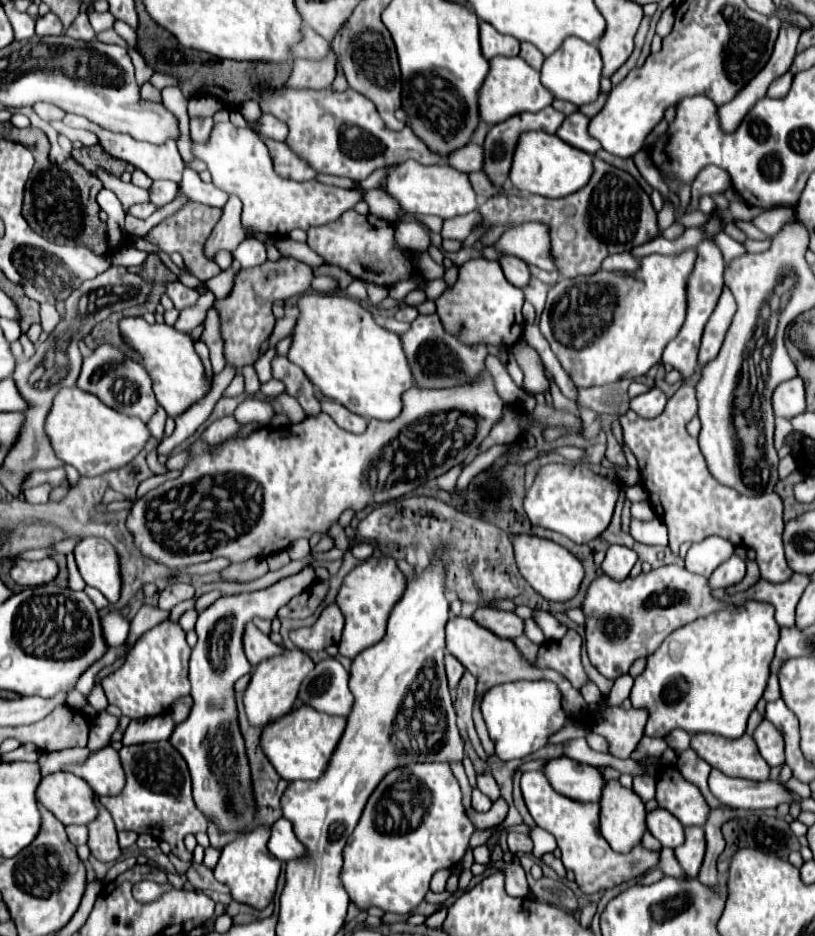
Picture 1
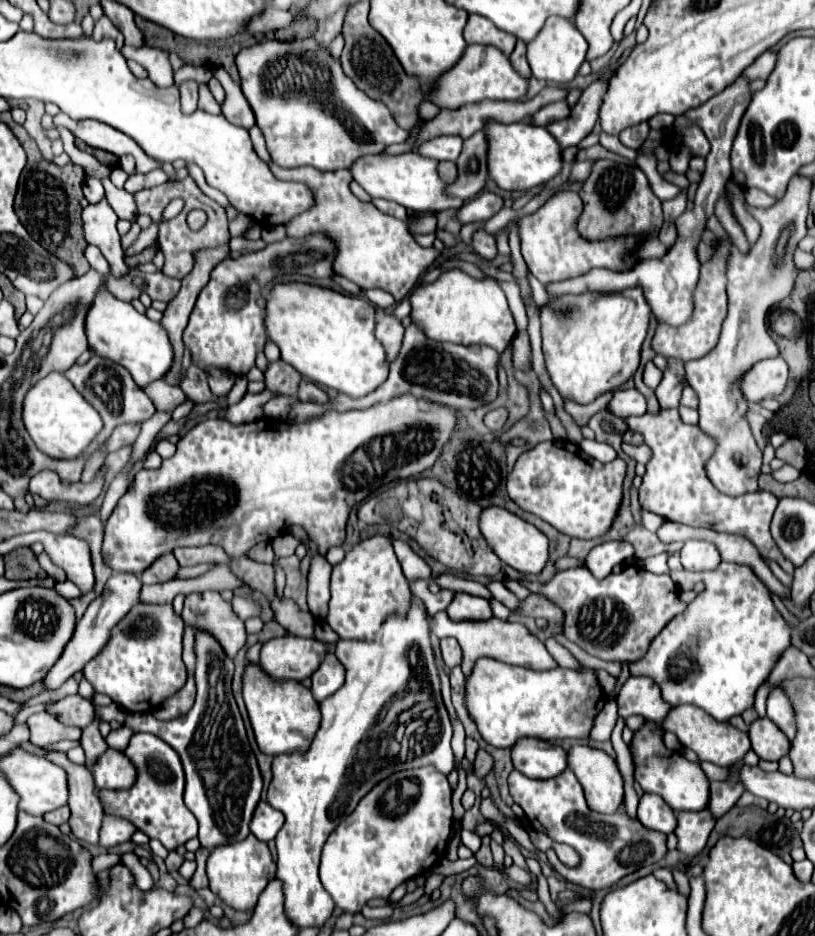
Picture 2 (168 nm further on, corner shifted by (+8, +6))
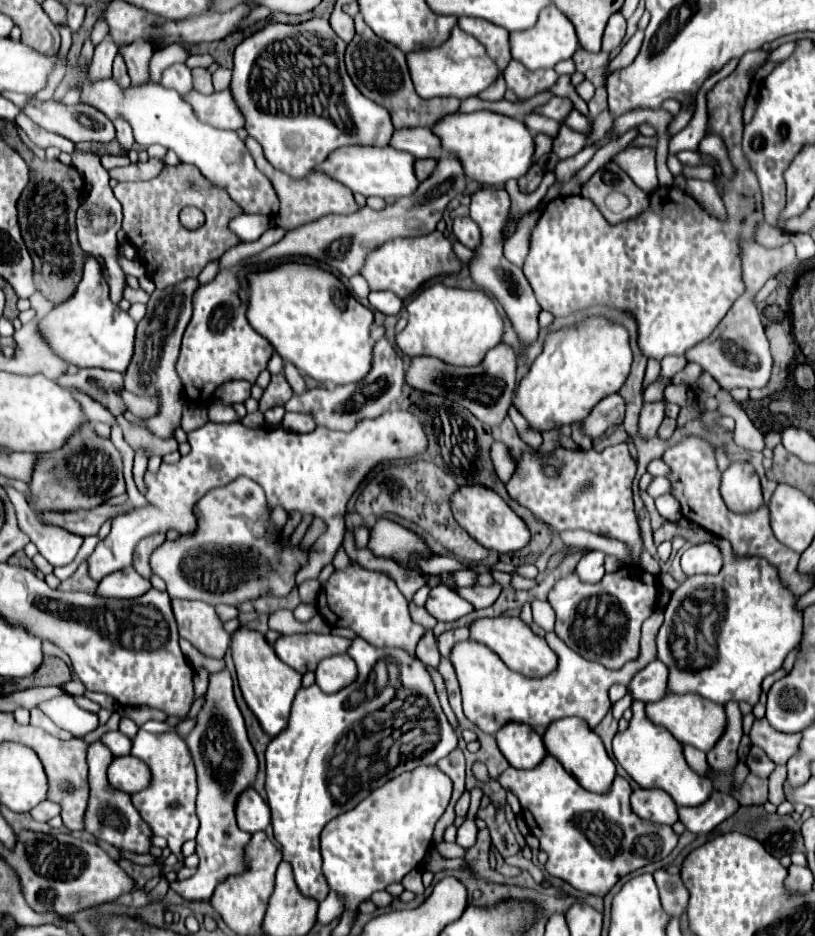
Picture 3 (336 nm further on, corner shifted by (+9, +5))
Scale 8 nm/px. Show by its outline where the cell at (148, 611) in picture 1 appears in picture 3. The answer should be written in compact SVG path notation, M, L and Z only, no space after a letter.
M96 741L88 747L90 803L88 803L88 813L86 813L86 831L92 833L94 837L114 845L116 849L124 849L124 851L132 851L132 853L148 853L152 831L144 825L140 813L136 811L136 807L130 801L130 795L110 787L110 783L106 779L106 769L112 759L114 759L114 755L100 741Z

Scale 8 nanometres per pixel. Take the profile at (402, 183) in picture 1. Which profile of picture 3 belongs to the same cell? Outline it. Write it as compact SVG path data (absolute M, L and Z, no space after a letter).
M344 147L336 149L324 165L320 165L320 171L328 173L330 177L336 177L336 181L344 183L354 193L362 193L364 197L382 197L382 199L402 199L416 193L420 179L414 171L416 157L410 153L398 151L398 149L360 149L360 147Z

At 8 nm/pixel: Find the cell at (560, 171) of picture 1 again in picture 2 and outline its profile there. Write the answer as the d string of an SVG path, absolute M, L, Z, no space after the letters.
M525 122L485 124L485 140L489 140L489 176L503 190L529 190L541 182L549 182L561 172L561 148L543 128Z

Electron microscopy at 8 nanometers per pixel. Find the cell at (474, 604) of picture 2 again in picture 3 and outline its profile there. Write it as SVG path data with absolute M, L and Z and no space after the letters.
M434 587L430 591L426 609L438 621L456 621L456 619L472 613L474 605L468 603L466 599L462 599L456 591L452 591L448 587Z

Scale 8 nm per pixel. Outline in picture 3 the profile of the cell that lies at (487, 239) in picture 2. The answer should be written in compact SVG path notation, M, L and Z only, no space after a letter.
M456 217L454 219L454 235L468 249L476 249L480 245L480 241L482 241L478 225L468 217Z

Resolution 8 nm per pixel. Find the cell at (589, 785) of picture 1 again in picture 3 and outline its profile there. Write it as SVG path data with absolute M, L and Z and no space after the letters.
M508 725L508 729L500 729L496 741L514 769L534 769L548 757L542 737L528 725Z

